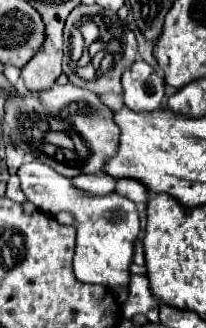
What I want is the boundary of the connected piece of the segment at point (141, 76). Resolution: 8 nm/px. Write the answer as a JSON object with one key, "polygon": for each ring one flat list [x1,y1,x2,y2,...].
{"polygon":[[136,59,122,73,124,103,132,111,154,111,164,99,164,79,142,59]]}

